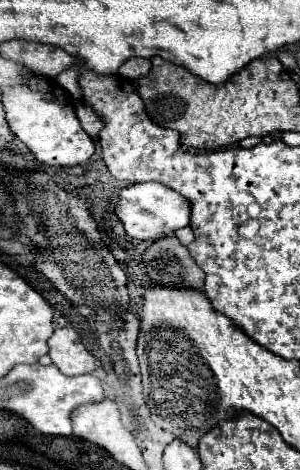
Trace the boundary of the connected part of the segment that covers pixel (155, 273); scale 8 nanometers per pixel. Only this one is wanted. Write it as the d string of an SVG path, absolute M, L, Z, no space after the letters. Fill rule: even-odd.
M174 236L156 240L144 252L144 262L148 270L146 274L154 284L188 286L196 290L204 288L204 272L192 260L188 248Z

